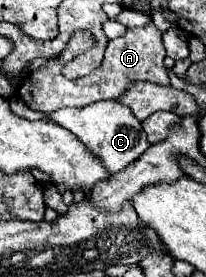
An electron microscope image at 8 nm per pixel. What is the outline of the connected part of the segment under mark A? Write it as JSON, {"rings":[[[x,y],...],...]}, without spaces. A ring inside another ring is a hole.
{"rings":[[[152,23],[146,27],[128,29],[124,37],[118,37],[108,43],[102,65],[96,71],[92,71],[90,75],[74,79],[74,81],[64,79],[64,75],[60,73],[62,63],[54,63],[54,57],[50,57],[46,67],[32,71],[24,79],[24,85],[22,83],[18,85],[18,97],[30,109],[42,111],[42,113],[52,113],[60,107],[86,107],[100,99],[118,101],[122,97],[122,93],[126,93],[128,85],[134,81],[140,81],[140,79],[156,83],[156,85],[168,85],[168,73],[162,63],[164,57],[166,57],[166,51],[162,45],[162,35],[158,33],[158,29]]]}

